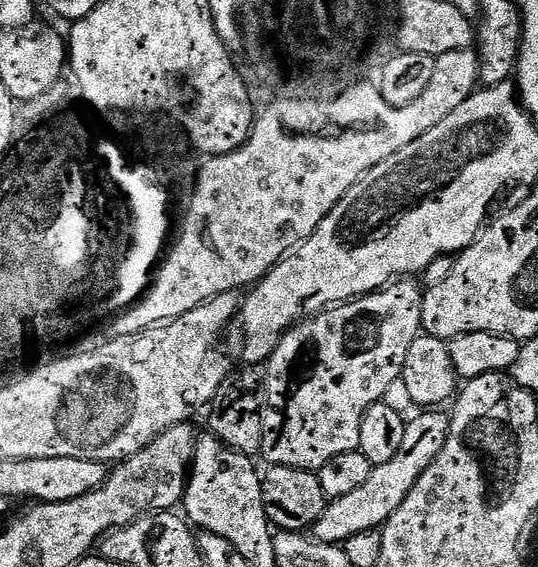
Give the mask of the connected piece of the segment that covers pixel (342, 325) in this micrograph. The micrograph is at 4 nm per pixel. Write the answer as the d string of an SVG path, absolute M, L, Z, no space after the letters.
M397 279L391 285L385 285L384 288L377 289L374 293L368 293L364 297L356 297L353 301L333 305L331 309L326 309L323 313L305 316L303 321L296 322L281 337L278 347L266 362L266 372L264 374L266 404L264 407L264 438L262 439L260 453L262 457L268 460L267 464L269 466L281 465L282 467L298 467L299 469L318 471L322 467L326 467L326 463L330 463L330 459L335 459L337 455L355 453L359 450L362 419L366 415L366 411L377 401L385 400L391 384L402 377L403 367L410 352L411 344L422 333L422 307L424 306L425 290L422 285L420 289L420 285L416 281L419 280Z

